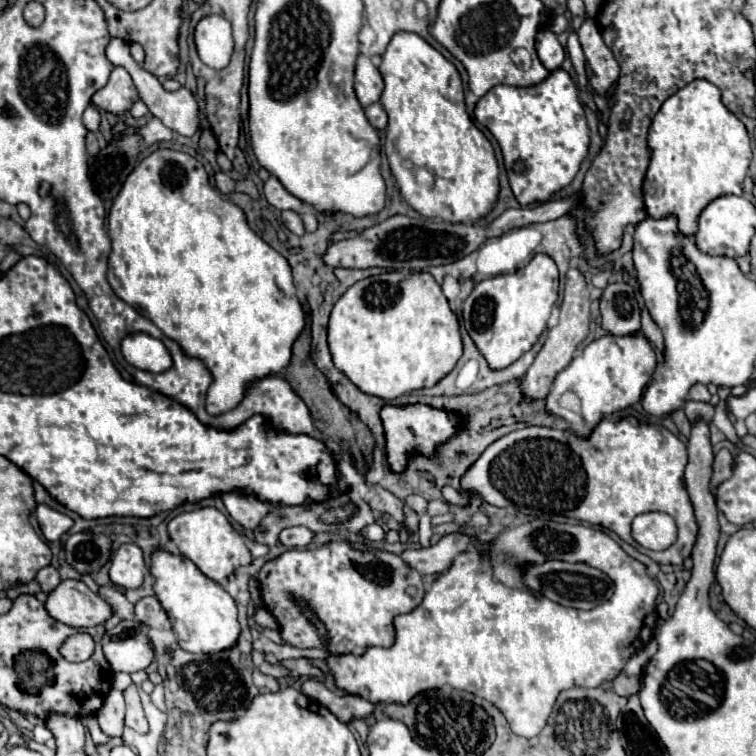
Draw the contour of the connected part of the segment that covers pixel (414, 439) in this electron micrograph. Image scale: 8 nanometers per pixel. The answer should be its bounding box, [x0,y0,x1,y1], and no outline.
[381,404,465,472]

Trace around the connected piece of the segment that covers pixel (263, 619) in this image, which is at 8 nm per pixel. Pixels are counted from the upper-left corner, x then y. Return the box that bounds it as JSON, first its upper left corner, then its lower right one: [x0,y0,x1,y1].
[255,608,277,628]

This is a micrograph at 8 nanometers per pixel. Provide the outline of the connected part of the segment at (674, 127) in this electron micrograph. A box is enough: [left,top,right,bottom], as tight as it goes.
[643,80,751,238]

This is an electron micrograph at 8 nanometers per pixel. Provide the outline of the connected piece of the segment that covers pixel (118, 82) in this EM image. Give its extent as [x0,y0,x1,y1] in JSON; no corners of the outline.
[93,66,139,114]

